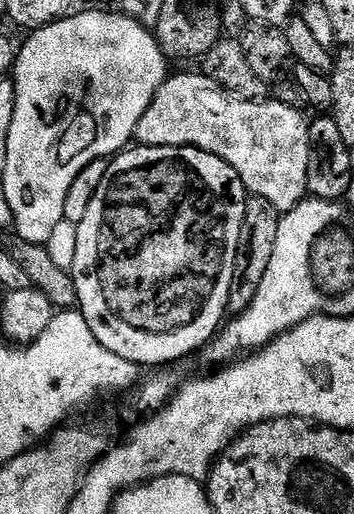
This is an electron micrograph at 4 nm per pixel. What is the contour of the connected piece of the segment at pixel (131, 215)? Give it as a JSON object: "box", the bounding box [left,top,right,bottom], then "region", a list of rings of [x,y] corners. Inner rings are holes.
{"box":[72,145,248,369],"region":[[[134,145],[113,156],[108,162],[108,173],[104,173],[104,181],[100,181],[100,189],[96,189],[96,197],[92,197],[92,205],[88,205],[88,213],[84,213],[84,221],[77,223],[76,261],[72,272],[78,294],[76,307],[81,311],[84,321],[88,321],[92,337],[96,337],[96,341],[100,341],[100,345],[104,345],[108,353],[116,353],[116,357],[124,357],[124,361],[132,361],[142,369],[162,369],[165,368],[162,367],[165,363],[186,359],[193,351],[201,352],[218,334],[228,315],[228,289],[232,289],[232,269],[236,265],[240,225],[244,225],[247,198],[248,192],[244,181],[240,181],[240,173],[236,173],[236,169],[228,165],[228,161],[207,151],[201,151],[199,147]]]}

